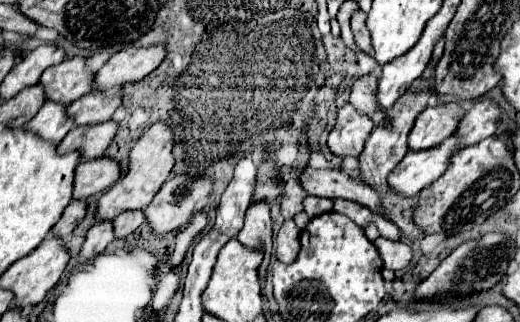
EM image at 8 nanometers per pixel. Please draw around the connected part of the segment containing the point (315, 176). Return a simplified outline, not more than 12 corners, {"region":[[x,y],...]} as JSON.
{"region":[[339,170],[299,172],[307,194],[381,212],[379,194]]}

